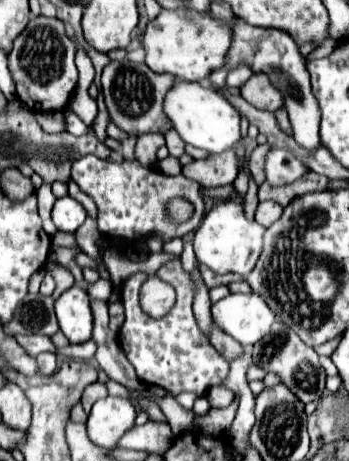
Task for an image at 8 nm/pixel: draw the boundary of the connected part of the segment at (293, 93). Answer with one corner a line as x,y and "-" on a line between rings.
238,18
236,26
234,26
232,48
228,52
228,62
226,62
224,68
214,70
214,74
208,76
210,84
216,86
216,88
224,88
226,74
232,68
236,68
240,62
246,62
252,68
252,72
256,72
256,74
262,72
262,74
270,76
272,84
284,94
284,106
288,110
296,142
302,148
308,148
308,150
318,148
320,146
320,136
318,136
320,108
318,108
318,102
316,102
316,98
312,96
312,90
310,90
310,76
306,72
304,58
300,56
300,50
296,46
296,42
292,40
292,36
284,34
278,28
256,28
256,26
250,26
250,24
246,24
244,20

